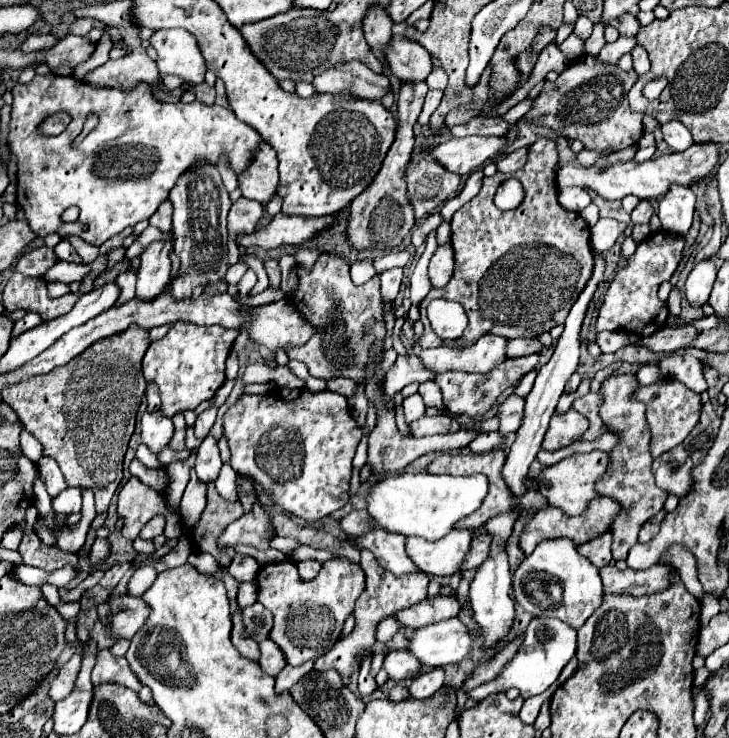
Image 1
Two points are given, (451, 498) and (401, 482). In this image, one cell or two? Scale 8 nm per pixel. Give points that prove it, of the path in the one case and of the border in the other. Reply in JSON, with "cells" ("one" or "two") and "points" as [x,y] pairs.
{"cells":"one","points":[[449,500]]}

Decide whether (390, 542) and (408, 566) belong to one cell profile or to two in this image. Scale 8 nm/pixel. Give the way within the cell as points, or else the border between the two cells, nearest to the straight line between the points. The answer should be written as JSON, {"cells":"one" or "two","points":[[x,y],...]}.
{"cells":"one","points":[[393,557]]}

